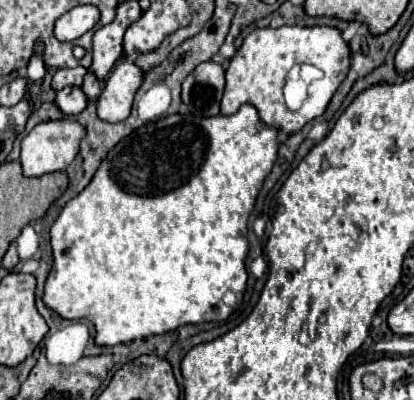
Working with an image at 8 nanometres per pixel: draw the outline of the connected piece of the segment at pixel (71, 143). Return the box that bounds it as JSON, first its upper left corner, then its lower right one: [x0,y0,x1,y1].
[21,119,83,177]

